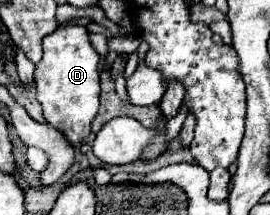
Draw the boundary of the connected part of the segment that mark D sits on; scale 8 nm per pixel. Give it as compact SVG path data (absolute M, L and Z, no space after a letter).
M59 27L43 39L43 59L35 67L35 85L47 123L59 129L69 143L83 141L91 133L91 121L99 109L99 53L91 47L85 27Z

